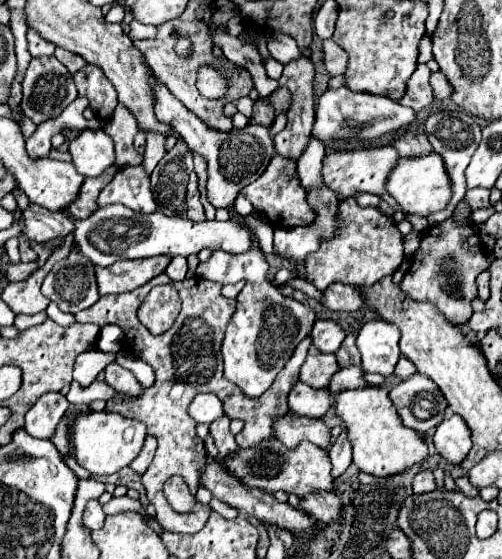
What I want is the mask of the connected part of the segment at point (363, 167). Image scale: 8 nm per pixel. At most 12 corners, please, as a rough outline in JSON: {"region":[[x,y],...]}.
{"region":[[394,146],[332,152],[324,182],[340,198],[384,196]]}

